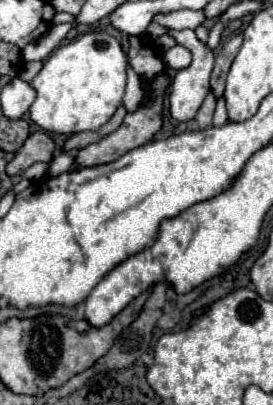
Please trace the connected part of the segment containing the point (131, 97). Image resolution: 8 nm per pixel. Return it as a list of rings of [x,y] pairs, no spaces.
[[[128,68],[128,84],[126,84],[126,94],[124,94],[126,110],[134,112],[138,108],[142,96],[144,96],[144,92],[140,88],[140,78],[138,78],[138,74],[132,68]]]

